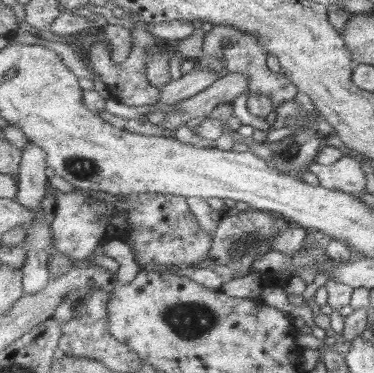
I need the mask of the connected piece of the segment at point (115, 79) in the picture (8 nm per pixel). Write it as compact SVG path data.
M144 19L132 20L133 27L130 30L132 53L124 63L112 61L112 47L104 37L98 39L89 49L89 61L94 72L98 74L100 81L105 85L110 97L116 98L120 103L128 106L155 105L161 98L161 90L154 87L146 75L147 57L154 48L166 46L169 41L157 38L147 30L147 22Z

